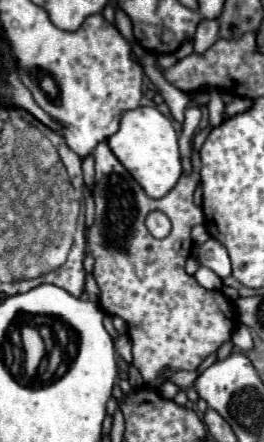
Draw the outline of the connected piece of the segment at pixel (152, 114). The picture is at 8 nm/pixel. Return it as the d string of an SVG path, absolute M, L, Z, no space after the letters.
M139 106L135 110L127 110L121 114L119 130L107 140L111 152L117 160L131 172L131 176L139 182L151 198L163 198L181 176L181 156L177 144L177 132L167 116L163 116L157 108Z

